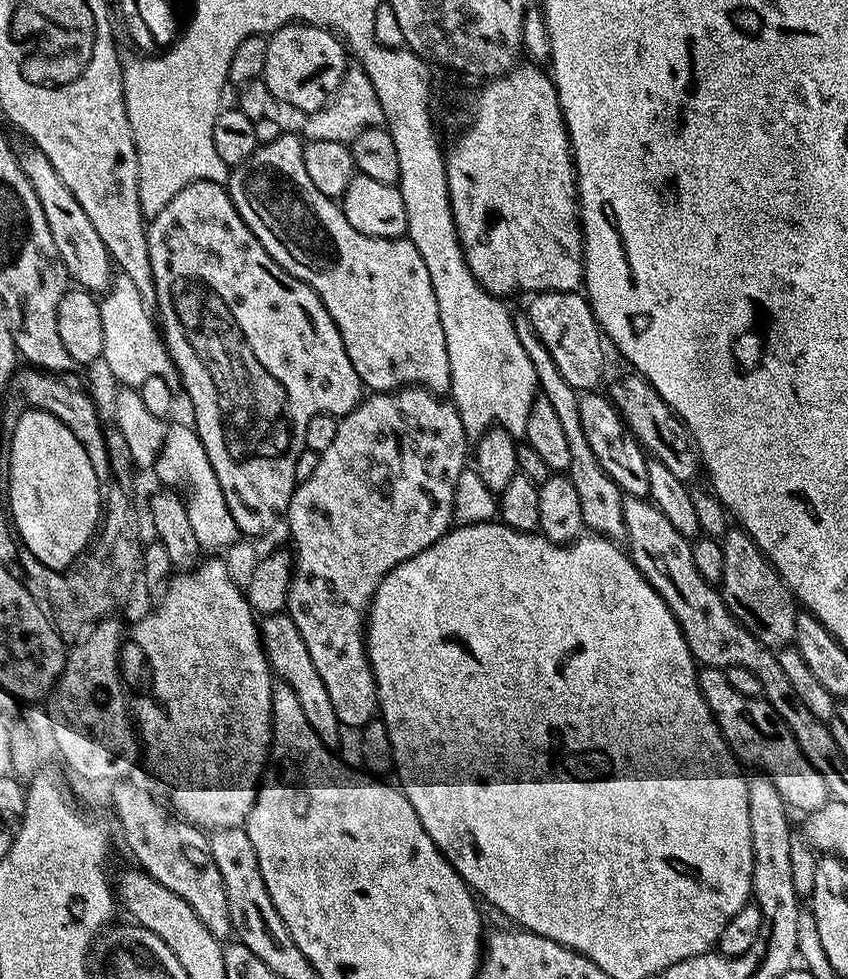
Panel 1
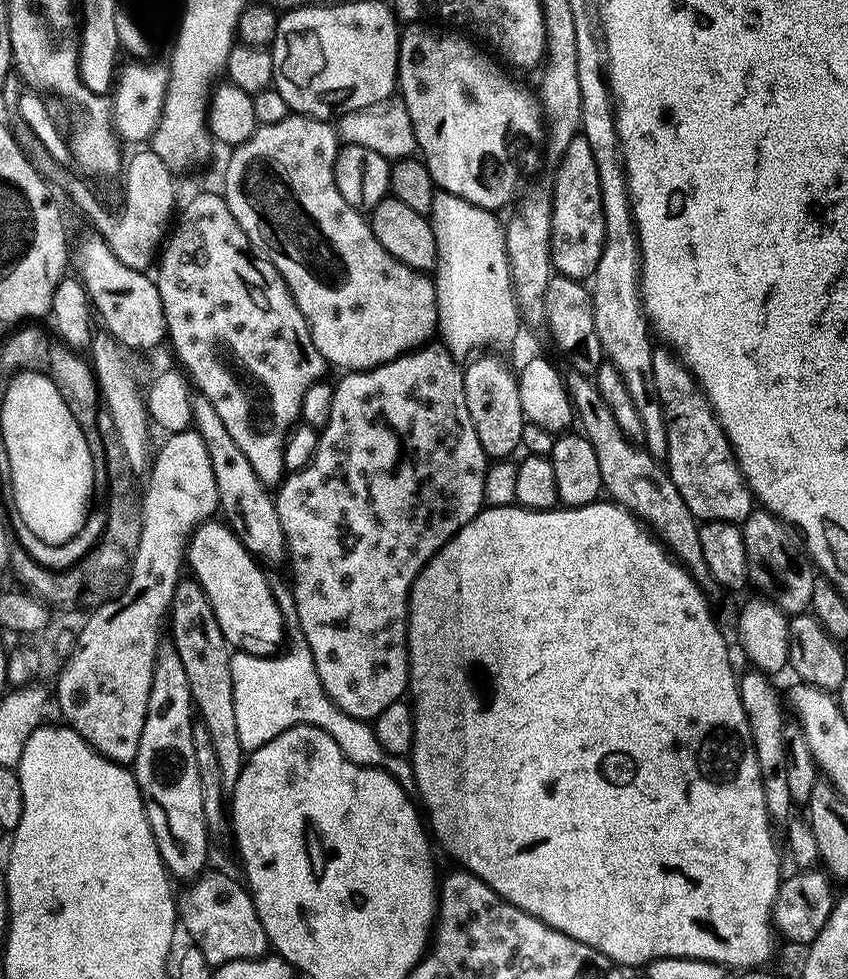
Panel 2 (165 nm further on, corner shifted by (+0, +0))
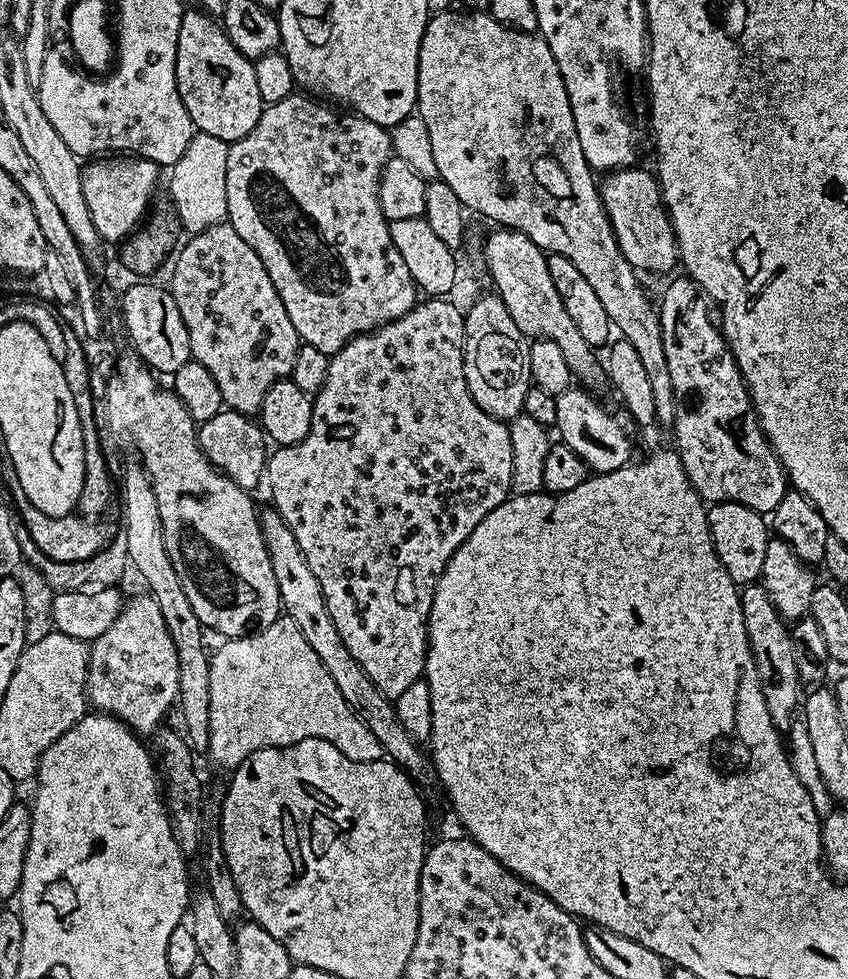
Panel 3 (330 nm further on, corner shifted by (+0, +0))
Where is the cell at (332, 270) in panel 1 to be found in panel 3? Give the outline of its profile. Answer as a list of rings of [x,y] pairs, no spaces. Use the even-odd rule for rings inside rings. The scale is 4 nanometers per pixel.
[[[293,94],[282,98],[282,102],[265,107],[254,130],[250,130],[246,138],[231,141],[226,158],[224,203],[230,206],[226,212],[227,223],[232,224],[236,233],[254,250],[254,254],[262,258],[262,266],[266,266],[266,274],[270,274],[270,282],[274,282],[274,290],[278,290],[282,306],[286,306],[286,314],[290,314],[290,322],[294,322],[294,330],[300,335],[301,341],[310,346],[318,346],[318,350],[332,357],[338,350],[345,348],[348,341],[355,336],[365,335],[406,315],[418,303],[418,289],[410,278],[410,270],[406,270],[406,262],[402,262],[402,254],[398,254],[398,246],[394,246],[390,238],[390,222],[382,214],[378,198],[380,172],[386,166],[389,156],[393,155],[389,129],[370,122],[365,116],[339,116],[320,104],[323,103],[317,102],[308,94]]]

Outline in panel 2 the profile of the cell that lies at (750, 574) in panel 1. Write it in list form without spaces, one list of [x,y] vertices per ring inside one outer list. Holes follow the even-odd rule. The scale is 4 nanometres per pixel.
[[[763,506],[753,507],[750,515],[742,522],[742,538],[746,542],[748,579],[751,587],[775,600],[783,612],[794,617],[811,609],[818,569],[808,555],[803,539],[795,535],[792,537],[791,534],[793,535],[789,525]]]

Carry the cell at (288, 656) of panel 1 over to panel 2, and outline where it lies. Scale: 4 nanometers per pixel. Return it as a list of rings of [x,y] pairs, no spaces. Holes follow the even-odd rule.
[[[205,522],[192,534],[186,553],[186,568],[191,579],[200,583],[200,589],[210,598],[210,606],[214,610],[214,618],[226,638],[226,642],[237,652],[255,652],[258,656],[275,656],[286,644],[284,619],[274,602],[274,597],[267,585],[265,569],[261,567],[255,556],[242,546],[235,532],[227,523]]]

